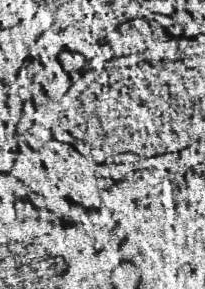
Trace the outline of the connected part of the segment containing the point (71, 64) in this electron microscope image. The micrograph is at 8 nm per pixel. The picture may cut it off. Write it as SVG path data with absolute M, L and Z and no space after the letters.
M63 51L61 57L59 57L59 63L61 67L67 71L67 73L73 73L73 71L79 71L83 69L83 65L87 63L87 59L79 53L69 53L69 51Z

